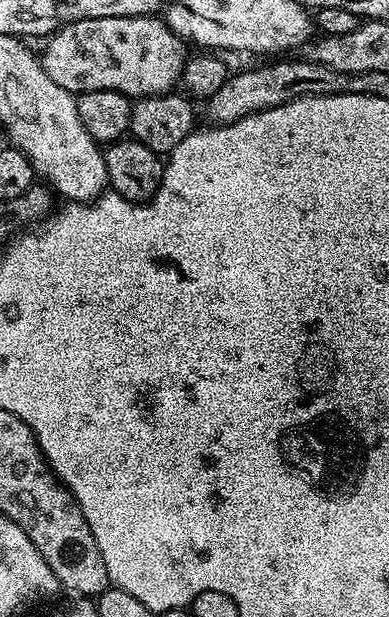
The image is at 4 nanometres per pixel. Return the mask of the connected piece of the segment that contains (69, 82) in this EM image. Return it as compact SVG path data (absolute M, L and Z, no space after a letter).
M129 16L128 18L88 18L87 20L76 20L67 22L53 33L45 41L46 49L40 52L42 68L48 74L48 78L52 78L52 82L56 82L56 86L64 86L64 90L75 94L91 92L92 90L116 90L120 94L131 98L141 98L144 96L160 96L171 91L170 88L175 83L176 85L182 79L182 69L186 67L188 59L188 48L182 39L167 26L165 19L153 16Z

